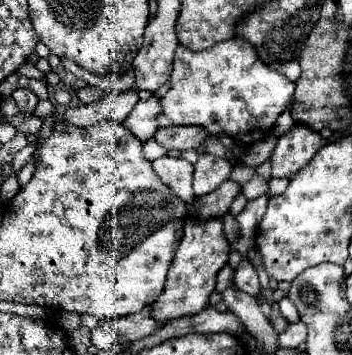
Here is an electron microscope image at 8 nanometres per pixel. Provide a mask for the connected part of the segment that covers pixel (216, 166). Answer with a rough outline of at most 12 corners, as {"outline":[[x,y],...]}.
{"outline":[[202,153],[194,165],[194,195],[230,177],[226,159]]}

